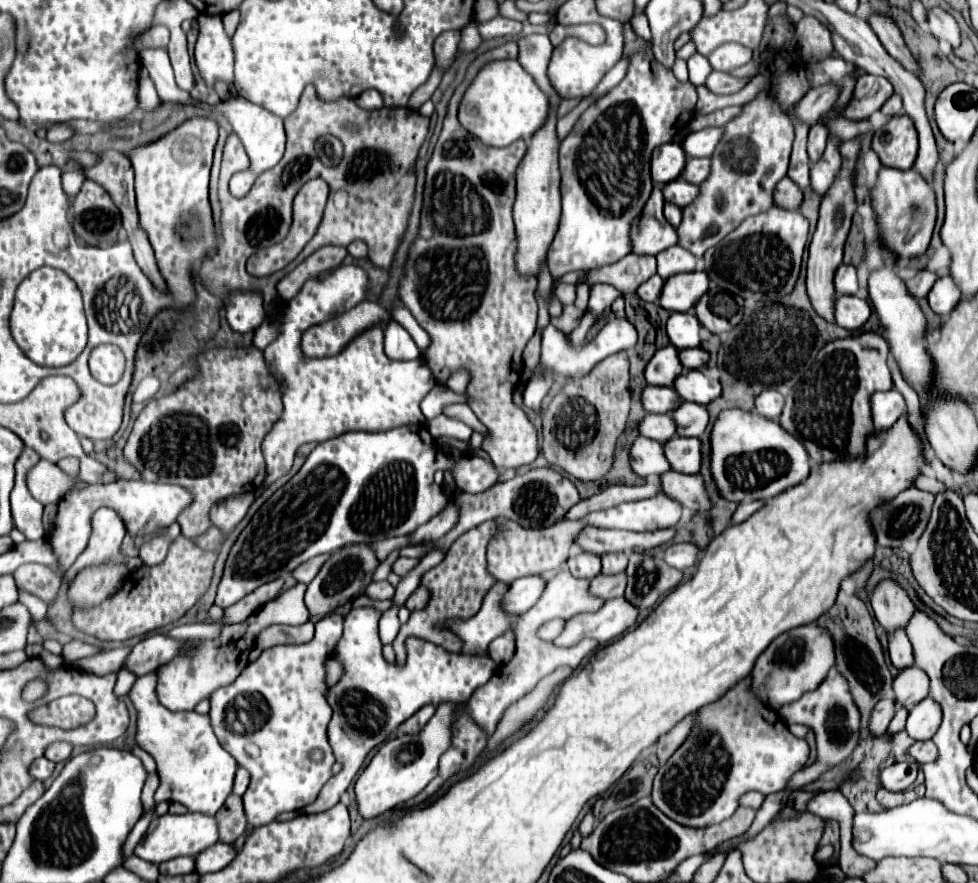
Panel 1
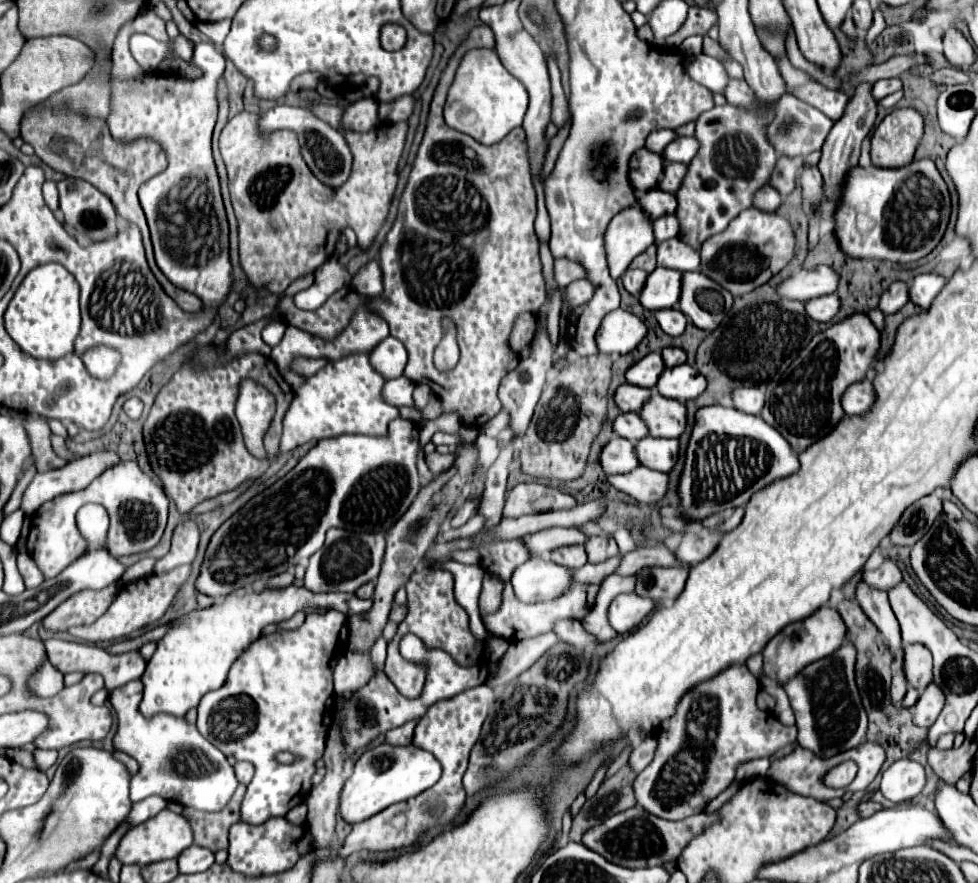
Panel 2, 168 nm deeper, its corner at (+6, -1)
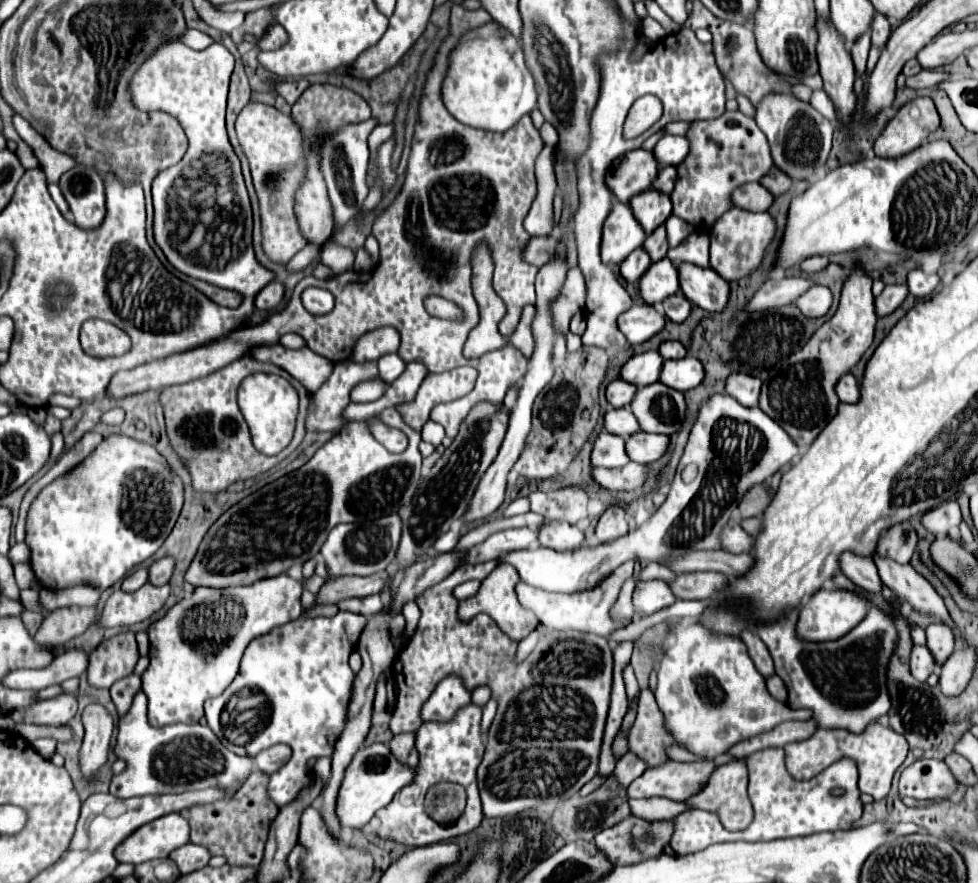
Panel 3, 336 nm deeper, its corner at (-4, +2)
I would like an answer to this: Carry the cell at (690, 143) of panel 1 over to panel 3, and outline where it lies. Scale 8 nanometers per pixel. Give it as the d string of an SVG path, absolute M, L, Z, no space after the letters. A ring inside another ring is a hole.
M664 135L652 153L656 153L656 161L660 161L660 165L678 165L688 155L688 139Z

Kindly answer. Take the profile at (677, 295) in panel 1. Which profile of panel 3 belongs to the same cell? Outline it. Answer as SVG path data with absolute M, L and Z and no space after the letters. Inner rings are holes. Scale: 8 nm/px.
M668 257L652 263L644 277L638 281L640 297L648 305L662 303L666 297L676 293L678 287L678 269L672 265L672 261L668 261Z

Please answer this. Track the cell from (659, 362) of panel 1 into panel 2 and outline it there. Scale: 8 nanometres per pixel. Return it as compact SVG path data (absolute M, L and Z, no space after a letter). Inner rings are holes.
M650 352L644 356L640 362L636 362L628 372L626 372L626 382L642 388L656 388L658 376L664 370L664 360L660 352Z

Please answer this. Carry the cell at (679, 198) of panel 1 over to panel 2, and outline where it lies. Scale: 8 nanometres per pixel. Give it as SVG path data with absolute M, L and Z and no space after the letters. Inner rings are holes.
M652 188L650 192L644 192L642 196L638 196L638 204L650 214L652 220L658 216L664 216L664 212L666 214L676 212L676 196L660 188Z

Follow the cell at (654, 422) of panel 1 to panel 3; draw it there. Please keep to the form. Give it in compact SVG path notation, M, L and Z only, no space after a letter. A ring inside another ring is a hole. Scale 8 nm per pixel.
M622 407L622 409L608 409L606 411L604 429L612 435L620 435L620 437L628 439L632 433L640 431L640 425L638 425L636 417L632 415L632 411L628 407Z

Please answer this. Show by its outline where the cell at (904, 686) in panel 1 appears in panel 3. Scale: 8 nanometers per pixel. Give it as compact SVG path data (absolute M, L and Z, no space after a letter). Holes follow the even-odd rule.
M928 625L926 635L928 635L928 649L932 651L938 665L942 665L954 651L952 629L948 629L948 625Z

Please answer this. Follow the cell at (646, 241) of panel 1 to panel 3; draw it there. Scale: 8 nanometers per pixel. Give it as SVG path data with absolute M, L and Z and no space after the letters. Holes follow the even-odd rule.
M614 203L612 213L602 229L602 243L600 243L600 257L604 263L620 265L628 253L642 247L646 239L644 229L634 219L630 207L626 203Z

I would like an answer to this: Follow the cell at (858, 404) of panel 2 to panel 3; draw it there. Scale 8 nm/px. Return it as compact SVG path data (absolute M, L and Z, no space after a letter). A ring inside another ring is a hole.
M846 373L844 377L840 377L840 381L836 385L836 395L842 403L856 403L860 399L858 379L852 373Z

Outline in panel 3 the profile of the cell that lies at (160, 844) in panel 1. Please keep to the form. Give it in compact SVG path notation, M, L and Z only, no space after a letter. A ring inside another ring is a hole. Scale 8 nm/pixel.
M170 813L142 825L116 847L116 861L118 863L144 863L152 859L164 859L174 849L188 843L190 825L180 813Z

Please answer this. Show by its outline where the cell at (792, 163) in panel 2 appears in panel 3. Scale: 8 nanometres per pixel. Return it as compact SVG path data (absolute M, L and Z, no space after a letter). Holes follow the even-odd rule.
M772 167L762 179L760 179L760 185L764 185L774 197L786 193L792 185L792 179L788 175L784 175L778 167Z

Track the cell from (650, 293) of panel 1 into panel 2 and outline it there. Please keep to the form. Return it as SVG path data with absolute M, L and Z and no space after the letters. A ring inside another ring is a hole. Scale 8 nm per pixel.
M626 270L624 274L624 288L632 294L632 296L640 296L644 284L646 284L648 274L644 270Z

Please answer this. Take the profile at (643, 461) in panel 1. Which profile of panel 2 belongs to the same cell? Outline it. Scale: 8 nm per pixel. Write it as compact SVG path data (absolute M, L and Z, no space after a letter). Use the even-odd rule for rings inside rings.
M614 436L602 450L600 456L606 474L626 474L640 466L638 456L634 456L634 442Z

